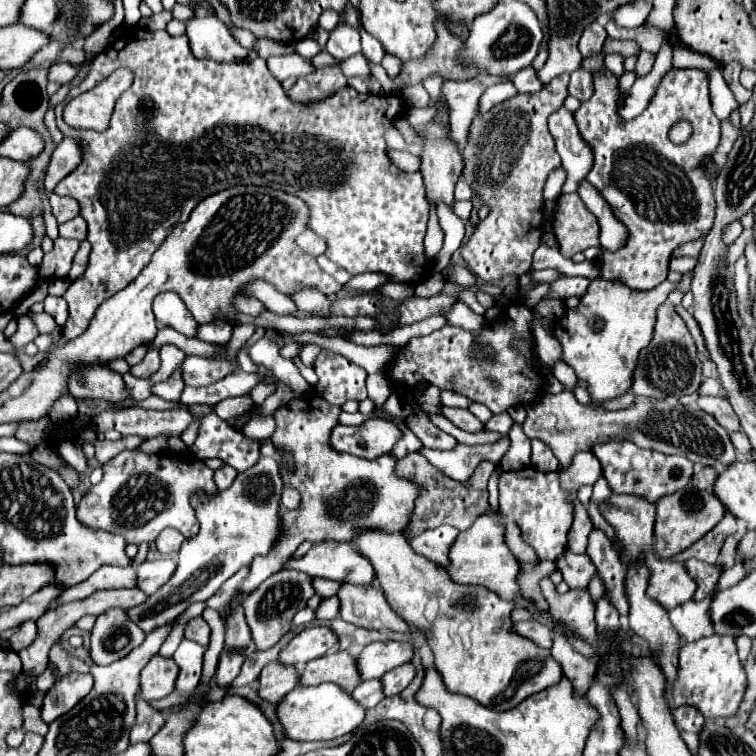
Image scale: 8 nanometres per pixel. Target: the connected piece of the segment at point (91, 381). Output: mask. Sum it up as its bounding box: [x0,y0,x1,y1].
[70,365,130,403]

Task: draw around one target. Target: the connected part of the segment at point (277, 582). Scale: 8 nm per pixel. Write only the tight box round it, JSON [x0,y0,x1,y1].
[244,569,314,649]

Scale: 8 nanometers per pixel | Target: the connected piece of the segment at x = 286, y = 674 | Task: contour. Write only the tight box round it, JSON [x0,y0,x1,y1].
[260,661,298,703]

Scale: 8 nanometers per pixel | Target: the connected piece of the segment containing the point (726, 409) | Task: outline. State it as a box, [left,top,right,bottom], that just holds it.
[698,395,740,431]

